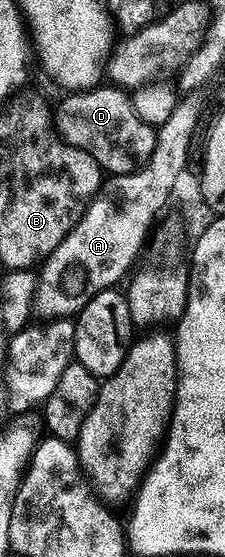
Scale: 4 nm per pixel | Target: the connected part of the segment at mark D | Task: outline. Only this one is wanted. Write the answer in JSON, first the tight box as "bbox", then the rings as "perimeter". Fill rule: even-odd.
{"bbox":[53,84,156,175],"perimeter":[[[99,84],[92,90],[80,90],[65,95],[59,106],[53,111],[54,123],[58,134],[73,146],[79,146],[96,164],[101,166],[107,175],[127,174],[137,170],[142,163],[147,162],[152,156],[152,148],[156,144],[155,127],[149,126],[140,116],[136,116],[136,108],[131,95],[125,89],[113,84]]]}

